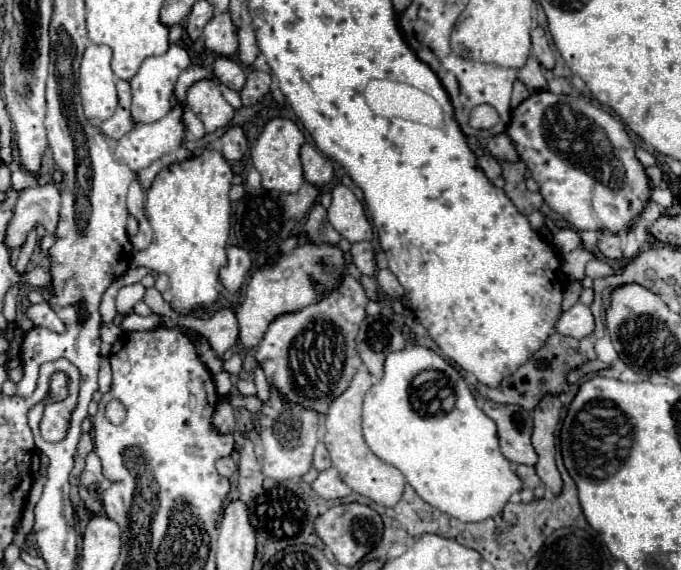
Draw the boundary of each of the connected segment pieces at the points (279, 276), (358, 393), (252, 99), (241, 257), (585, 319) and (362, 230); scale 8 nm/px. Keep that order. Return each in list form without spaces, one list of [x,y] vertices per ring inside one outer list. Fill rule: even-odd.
[[[304,235],[288,239],[280,247],[280,255],[272,265],[264,265],[260,271],[256,271],[246,287],[246,299],[236,311],[236,319],[240,325],[238,333],[238,347],[252,349],[260,343],[264,337],[268,325],[272,319],[276,319],[282,313],[298,311],[314,301],[320,299],[322,289],[334,287],[340,281],[344,269],[342,251],[334,245],[312,245],[306,241]],[[316,281],[316,285],[312,283]]]
[[[360,369],[354,375],[350,387],[332,401],[328,413],[324,415],[324,425],[326,425],[324,445],[326,445],[328,453],[330,453],[332,465],[340,471],[342,479],[346,481],[346,485],[352,491],[372,499],[374,503],[380,503],[380,505],[386,505],[386,507],[394,507],[400,501],[402,491],[406,491],[406,486],[404,490],[404,485],[408,485],[408,487],[412,487],[412,485],[406,481],[406,477],[404,481],[404,475],[396,467],[392,467],[392,465],[384,463],[382,459],[378,459],[368,449],[368,445],[366,445],[366,441],[362,437],[362,427],[360,427],[360,423],[362,423],[362,399],[364,399],[364,395],[366,395],[366,391],[370,387],[372,387],[372,375],[368,375],[366,369]]]
[[[250,69],[248,77],[246,77],[246,83],[244,83],[242,91],[240,91],[240,97],[242,97],[244,105],[254,105],[268,91],[270,91],[270,75],[264,73],[264,71]]]
[[[230,245],[228,247],[228,263],[220,269],[220,281],[226,287],[226,291],[236,293],[242,283],[246,273],[250,271],[250,255],[246,249],[238,247],[238,245]]]
[[[576,303],[570,311],[558,317],[554,329],[562,335],[582,339],[594,331],[594,319],[592,319],[590,309],[584,303]]]
[[[336,185],[332,189],[328,221],[350,243],[372,239],[372,225],[364,213],[364,207],[346,185]]]

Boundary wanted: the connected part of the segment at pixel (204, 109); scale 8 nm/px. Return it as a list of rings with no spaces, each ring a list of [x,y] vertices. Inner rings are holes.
[[[214,79],[196,81],[188,89],[188,105],[202,119],[208,133],[228,125],[234,115],[234,107],[222,97],[220,85]]]

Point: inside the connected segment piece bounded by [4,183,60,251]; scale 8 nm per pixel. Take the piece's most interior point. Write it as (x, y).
(40, 206)

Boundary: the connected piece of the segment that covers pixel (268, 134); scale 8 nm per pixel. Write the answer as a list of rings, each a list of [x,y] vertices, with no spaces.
[[[276,117],[264,125],[264,131],[260,133],[256,145],[252,147],[252,163],[262,175],[264,189],[292,193],[302,187],[304,171],[302,171],[302,163],[300,163],[300,155],[298,155],[302,143],[304,143],[304,135],[298,129],[298,125],[290,119]]]

